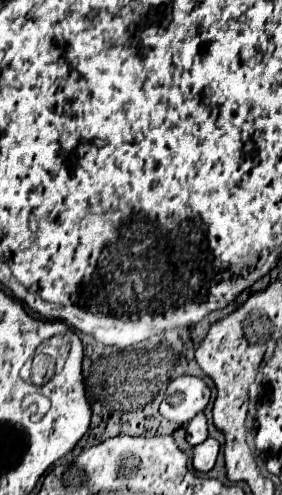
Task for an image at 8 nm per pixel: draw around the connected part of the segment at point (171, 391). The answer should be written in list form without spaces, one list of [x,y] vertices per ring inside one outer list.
[[[178,376],[168,384],[166,396],[160,404],[160,414],[178,424],[188,424],[192,416],[202,412],[210,400],[210,388],[202,378]]]

